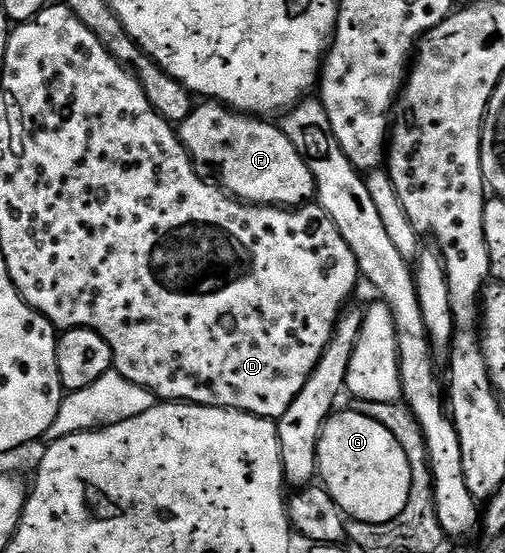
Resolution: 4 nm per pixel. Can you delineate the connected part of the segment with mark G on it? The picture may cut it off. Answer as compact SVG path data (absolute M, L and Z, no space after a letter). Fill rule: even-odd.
M350 409L336 410L323 426L317 445L317 461L319 462L317 475L322 486L327 488L327 492L333 497L335 504L343 510L348 520L388 523L393 521L393 517L397 517L397 513L401 513L401 509L405 509L405 501L409 501L411 484L409 457L405 457L405 449L401 449L394 430L373 421L373 417L365 417Z

